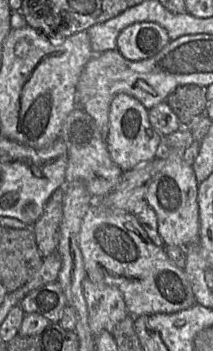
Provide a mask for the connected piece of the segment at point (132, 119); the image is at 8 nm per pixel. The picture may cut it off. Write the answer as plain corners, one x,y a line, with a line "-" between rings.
117,94
111,102
106,144
111,160
124,172
155,159
161,151
162,135
155,131
148,119
148,110
134,97

